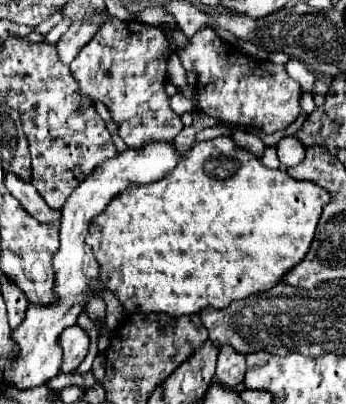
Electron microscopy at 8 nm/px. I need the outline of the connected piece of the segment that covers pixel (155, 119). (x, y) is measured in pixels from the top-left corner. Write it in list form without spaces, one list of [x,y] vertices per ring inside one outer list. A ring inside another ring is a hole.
[[[109,16],[105,26],[99,28],[91,42],[79,50],[75,62],[71,62],[71,74],[79,80],[83,94],[109,108],[129,148],[137,150],[149,140],[173,140],[183,128],[181,116],[171,110],[169,96],[165,94],[167,56],[169,40],[161,28]]]

